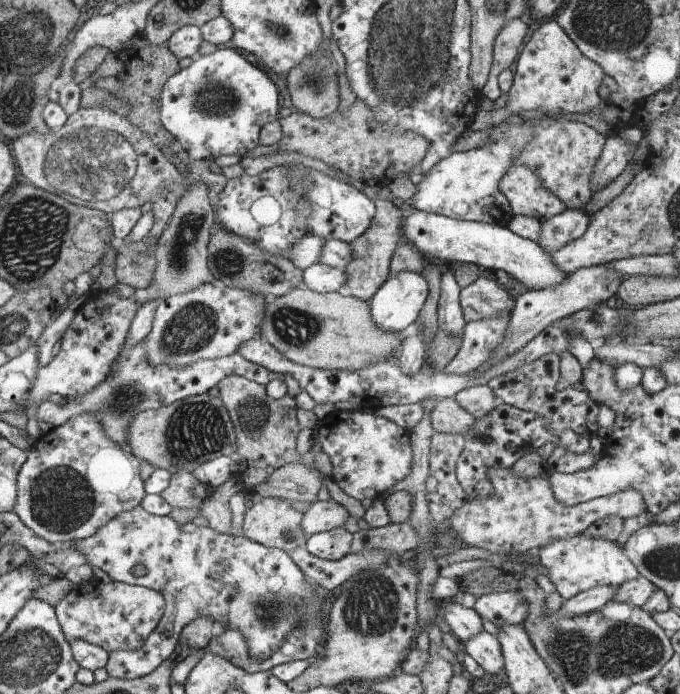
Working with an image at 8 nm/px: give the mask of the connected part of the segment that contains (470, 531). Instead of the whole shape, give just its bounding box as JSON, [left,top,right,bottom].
[446,468,647,556]

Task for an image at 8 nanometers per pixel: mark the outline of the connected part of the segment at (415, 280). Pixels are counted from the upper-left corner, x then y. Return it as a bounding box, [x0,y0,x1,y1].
[369,270,428,330]

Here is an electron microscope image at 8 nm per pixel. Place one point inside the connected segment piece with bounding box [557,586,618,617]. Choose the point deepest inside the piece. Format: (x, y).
(590, 600)

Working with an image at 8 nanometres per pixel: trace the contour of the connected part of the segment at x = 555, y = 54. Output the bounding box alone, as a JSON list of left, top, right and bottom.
[506,17,605,117]

